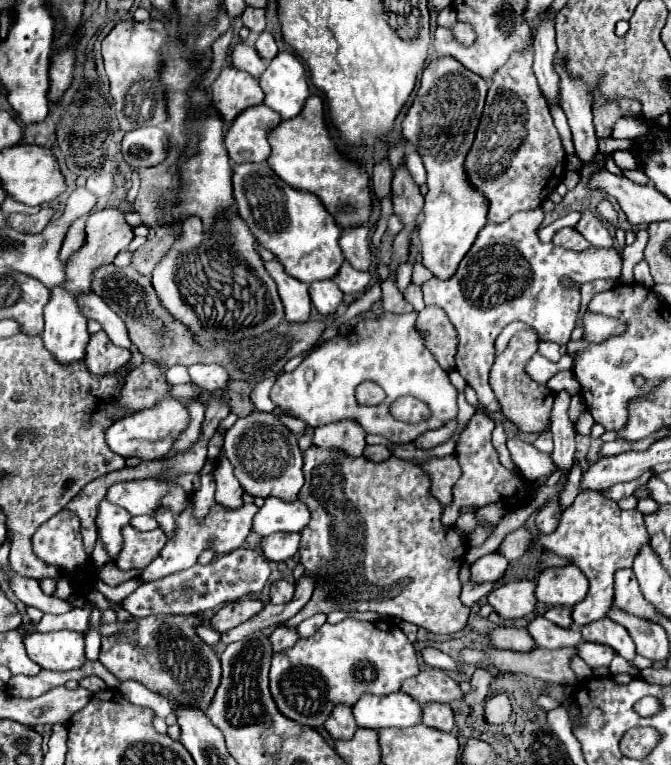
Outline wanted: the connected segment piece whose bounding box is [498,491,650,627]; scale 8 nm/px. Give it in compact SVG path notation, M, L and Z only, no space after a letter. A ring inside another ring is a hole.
M580 491L578 497L574 499L574 503L562 513L560 525L554 533L532 535L532 531L524 525L524 527L508 533L508 537L502 541L502 545L498 549L504 553L504 557L510 563L520 559L526 551L540 547L540 549L548 549L548 551L556 553L558 557L572 561L572 565L580 567L580 571L590 581L590 589L588 589L588 595L578 605L574 605L572 619L576 625L582 627L582 625L588 625L592 621L606 617L606 613L610 611L612 601L614 601L614 573L618 569L632 567L634 557L648 543L650 543L650 537L648 537L648 531L644 525L644 515L638 509L622 511L616 501L606 499L596 491Z

